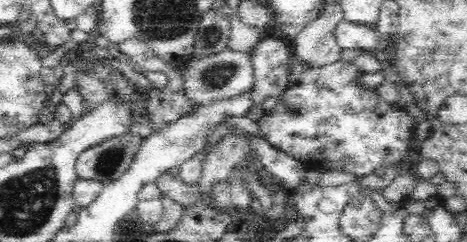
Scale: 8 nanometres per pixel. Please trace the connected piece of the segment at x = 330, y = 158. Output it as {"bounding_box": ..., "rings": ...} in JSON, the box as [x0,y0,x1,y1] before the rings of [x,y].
{"bounding_box":[257,57,415,178],"rings":[[[293,57],[288,86],[277,107],[257,121],[260,138],[300,160],[306,170],[338,170],[359,178],[382,166],[396,167],[408,156],[415,132],[413,117],[384,101],[376,89],[362,86],[362,76],[352,61],[340,59],[316,68]]]}

